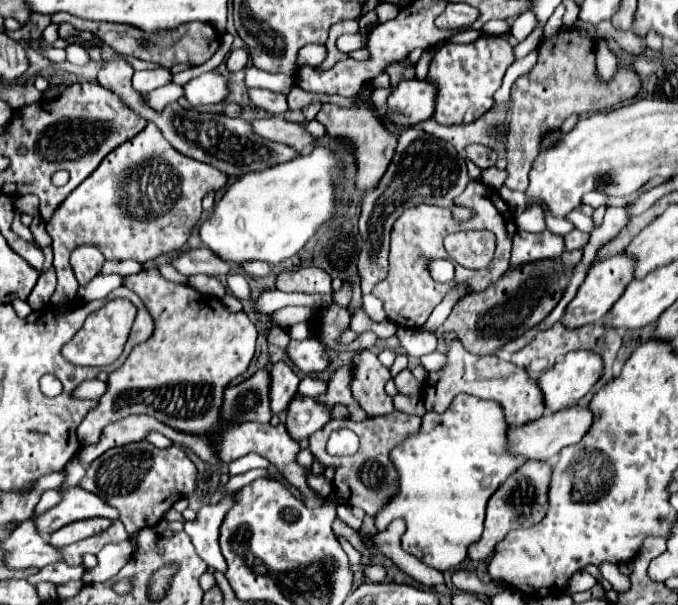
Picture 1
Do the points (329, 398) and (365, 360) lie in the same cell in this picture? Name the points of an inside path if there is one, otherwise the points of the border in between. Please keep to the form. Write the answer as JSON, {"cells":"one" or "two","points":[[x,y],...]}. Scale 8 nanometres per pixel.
{"cells":"two","points":[[351,362],[353,363],[354,368],[354,378],[351,382],[351,392],[354,394],[355,400],[360,404],[360,407],[367,413],[367,417]]}

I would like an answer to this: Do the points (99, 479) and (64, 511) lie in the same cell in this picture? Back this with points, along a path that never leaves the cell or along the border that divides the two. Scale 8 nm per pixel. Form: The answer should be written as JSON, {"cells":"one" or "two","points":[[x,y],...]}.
{"cells":"two","points":[[80,485],[82,489],[99,495],[100,499],[103,499],[114,509],[117,509],[119,518]]}

